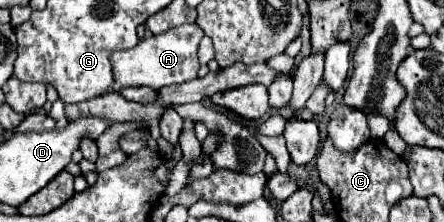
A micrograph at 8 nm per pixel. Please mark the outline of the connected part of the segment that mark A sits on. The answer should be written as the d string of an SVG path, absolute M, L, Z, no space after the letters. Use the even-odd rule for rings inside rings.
M185 23L181 27L169 29L161 35L151 35L147 39L141 39L137 47L115 51L111 55L113 63L113 93L119 93L121 87L151 87L161 89L173 83L185 83L189 79L197 77L199 61L197 61L197 45L203 37L203 31L195 23Z

